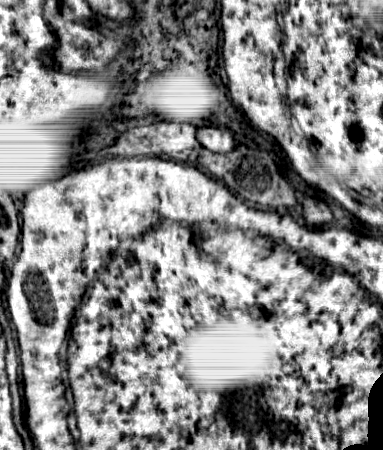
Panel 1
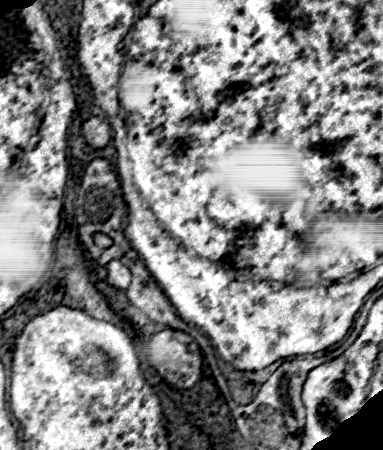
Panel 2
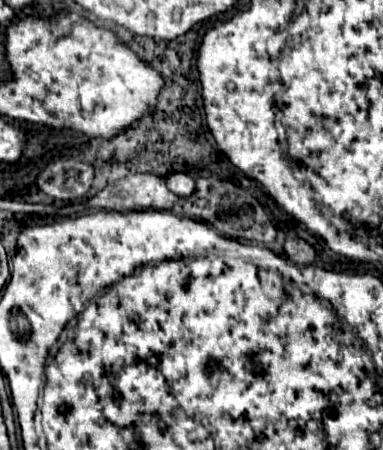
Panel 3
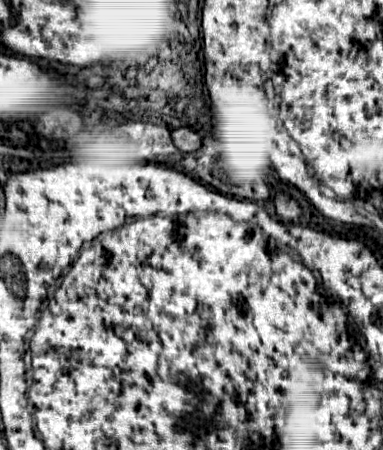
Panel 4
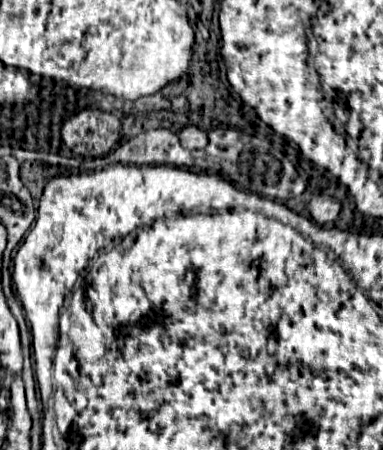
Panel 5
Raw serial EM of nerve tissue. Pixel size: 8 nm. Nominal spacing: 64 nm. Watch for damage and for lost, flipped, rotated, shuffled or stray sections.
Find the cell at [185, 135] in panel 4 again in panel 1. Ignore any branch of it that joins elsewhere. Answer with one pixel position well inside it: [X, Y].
[217, 140]

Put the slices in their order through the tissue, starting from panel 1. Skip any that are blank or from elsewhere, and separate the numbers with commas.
1, 4, 3, 5, 2

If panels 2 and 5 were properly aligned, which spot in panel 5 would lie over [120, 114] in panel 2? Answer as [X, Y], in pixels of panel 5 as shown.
[321, 237]

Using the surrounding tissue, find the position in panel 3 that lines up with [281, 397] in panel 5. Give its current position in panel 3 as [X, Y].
[266, 436]

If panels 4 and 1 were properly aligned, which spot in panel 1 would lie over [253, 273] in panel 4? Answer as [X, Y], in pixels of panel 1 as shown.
[282, 281]

